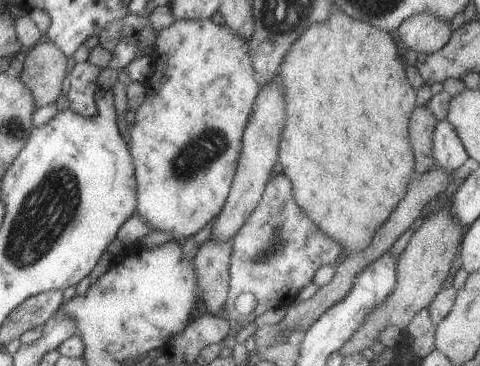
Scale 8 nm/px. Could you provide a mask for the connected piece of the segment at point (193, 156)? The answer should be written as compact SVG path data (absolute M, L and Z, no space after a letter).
M200 16L196 18L178 18L173 21L171 26L158 31L155 46L156 54L153 56L157 60L157 66L155 66L157 70L155 70L154 77L155 86L147 86L145 100L135 113L135 124L133 126L129 125L131 140L127 144L134 160L137 181L138 203L136 213L142 216L153 229L172 232L175 240L183 242L193 237L213 218L218 216L226 203L238 169L239 157L242 151L242 136L249 122L260 84L252 63L248 40L245 40L235 29L232 29L225 23L216 24L211 17L207 19L203 19Z

